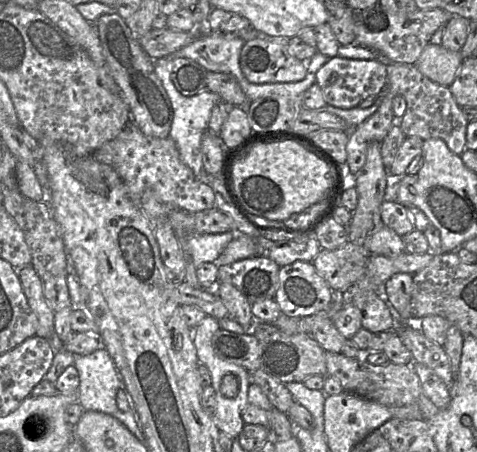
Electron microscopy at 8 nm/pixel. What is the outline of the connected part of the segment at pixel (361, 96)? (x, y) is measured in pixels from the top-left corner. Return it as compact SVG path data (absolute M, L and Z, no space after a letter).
M339 56L330 58L316 73L316 84L328 105L343 109L358 107L370 96L378 96L385 87L387 65L378 59L358 60Z

